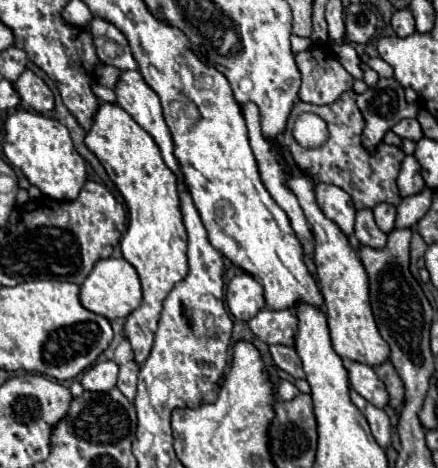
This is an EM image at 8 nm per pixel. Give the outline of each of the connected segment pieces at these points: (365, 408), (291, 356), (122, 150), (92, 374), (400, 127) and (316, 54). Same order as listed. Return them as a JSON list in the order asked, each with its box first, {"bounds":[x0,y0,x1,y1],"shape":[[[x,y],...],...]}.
[{"bounds":[350,391,390,447],"shape":[[[350,391],[350,397],[352,397],[352,403],[366,415],[366,419],[370,423],[370,429],[372,429],[372,433],[376,437],[376,441],[382,447],[388,447],[388,443],[390,443],[390,421],[388,421],[388,415],[382,409],[374,407],[372,403],[368,403],[356,391]]]},{"bounds":[270,345,306,379],"shape":[[[270,345],[270,353],[272,353],[274,363],[276,363],[282,371],[286,371],[288,375],[292,375],[294,379],[306,379],[304,369],[302,369],[302,363],[300,363],[300,357],[298,357],[298,353],[296,353],[292,347]]]},{"bounds":[84,101,188,363],"shape":[[[100,101],[84,143],[100,159],[128,205],[128,229],[120,241],[120,247],[124,259],[140,277],[144,301],[128,315],[124,335],[132,343],[136,363],[144,363],[152,349],[164,299],[188,273],[186,229],[180,211],[178,179],[164,163],[156,141],[118,103]]]},{"bounds":[82,361,118,391],"shape":[[[100,361],[82,375],[82,387],[88,391],[110,391],[116,387],[116,377],[118,377],[118,365],[114,361]]]},{"bounds":[392,119,422,141],"shape":[[[402,119],[400,123],[396,123],[396,127],[392,127],[392,131],[402,139],[412,139],[412,141],[418,141],[422,137],[418,119]]]},{"bounds":[296,49,354,105],"shape":[[[306,49],[296,53],[296,63],[302,73],[300,99],[312,105],[330,105],[340,93],[352,89],[354,77],[340,65],[332,51]]]}]

